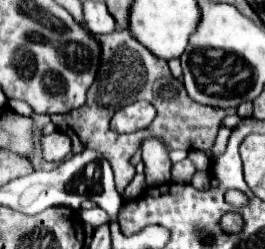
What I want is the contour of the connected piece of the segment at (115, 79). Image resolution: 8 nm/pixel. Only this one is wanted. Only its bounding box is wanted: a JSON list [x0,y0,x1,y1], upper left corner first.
[52,30,234,194]

